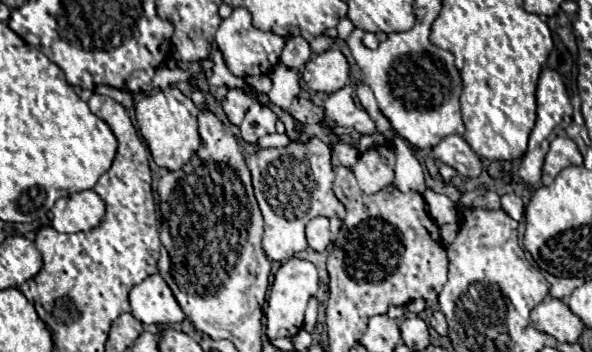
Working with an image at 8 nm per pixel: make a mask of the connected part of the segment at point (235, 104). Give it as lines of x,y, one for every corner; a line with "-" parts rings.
230,89
226,93
226,97
222,99
222,107
224,107
224,113
226,117
230,119
232,125
240,125
248,107
254,103
254,99
250,95
246,95
244,91
240,89

